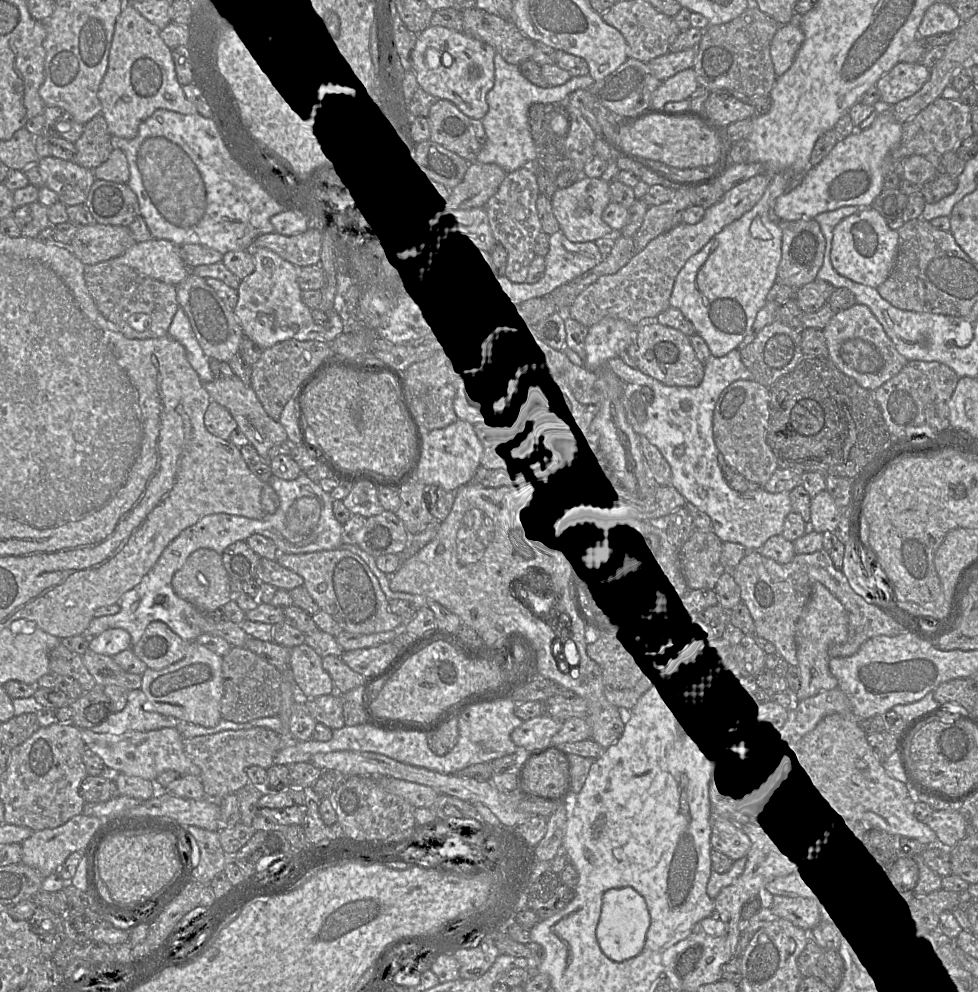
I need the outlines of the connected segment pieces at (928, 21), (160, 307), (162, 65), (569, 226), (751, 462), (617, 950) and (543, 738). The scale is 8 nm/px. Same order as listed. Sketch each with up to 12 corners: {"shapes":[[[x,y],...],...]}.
{"shapes":[[[949,3],[925,12],[918,37],[954,33],[961,19]],[[122,263],[86,265],[99,311],[127,338],[168,334],[176,286]],[[131,2],[98,90],[112,136],[196,114],[160,29]],[[581,177],[549,198],[570,243],[613,232],[600,179]],[[736,380],[719,396],[713,439],[725,463],[762,487],[769,388]],[[608,889],[596,928],[601,950],[623,962],[643,950],[644,897]],[[544,714],[524,721],[511,733],[527,751],[552,742],[564,721]]]}

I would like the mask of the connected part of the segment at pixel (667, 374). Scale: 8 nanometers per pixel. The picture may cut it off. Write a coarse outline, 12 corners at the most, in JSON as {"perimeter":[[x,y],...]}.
{"perimeter":[[660,324],[637,327],[639,371],[667,386],[704,375],[689,337]]}

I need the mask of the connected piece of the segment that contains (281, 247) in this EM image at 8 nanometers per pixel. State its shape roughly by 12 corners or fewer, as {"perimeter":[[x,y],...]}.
{"perimeter":[[322,233],[262,234],[251,249],[268,248],[296,267],[319,264]]}

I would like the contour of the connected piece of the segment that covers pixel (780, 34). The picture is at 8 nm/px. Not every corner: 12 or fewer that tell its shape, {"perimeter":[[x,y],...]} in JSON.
{"perimeter":[[790,23],[770,44],[777,77],[791,67],[805,36]]}

